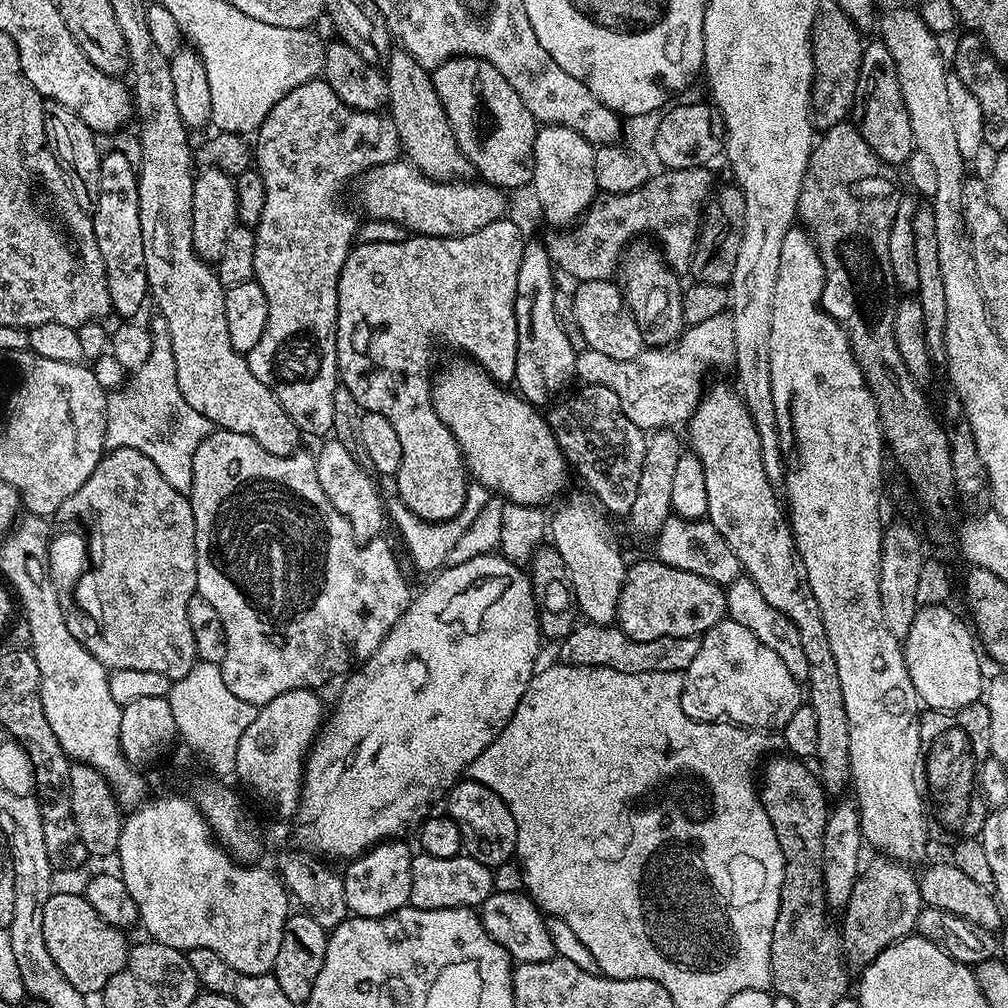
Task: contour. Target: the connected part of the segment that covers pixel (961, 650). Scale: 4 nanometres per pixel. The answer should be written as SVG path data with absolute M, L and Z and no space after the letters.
M948 604L917 607L914 622L910 622L910 630L902 638L906 670L916 691L916 699L925 709L934 712L956 712L960 708L975 704L981 699L986 688L986 679L984 680L983 674L980 673L981 653L978 651L977 637L969 621L950 609Z

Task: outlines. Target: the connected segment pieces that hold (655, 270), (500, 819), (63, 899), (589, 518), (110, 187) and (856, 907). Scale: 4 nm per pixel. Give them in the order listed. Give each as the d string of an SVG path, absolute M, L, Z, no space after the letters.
M636 242L627 249L618 265L618 283L624 294L624 301L636 316L644 330L644 342L648 346L667 346L676 341L686 327L681 304L681 277L672 271L664 259L661 249Z
M461 778L448 789L446 801L448 800L447 815L452 817L454 822L458 822L458 830L462 830L464 839L463 851L474 857L478 862L482 862L488 868L499 869L499 864L510 861L516 855L516 827L514 826L514 814L486 786L467 778Z
M53 891L42 910L42 938L46 938L46 950L50 950L54 966L62 970L62 978L66 978L74 990L85 994L103 993L106 982L126 966L130 940L124 936L127 935L110 926L79 891Z
M581 490L569 500L563 500L555 505L556 513L550 516L551 547L562 554L562 562L566 562L579 615L590 624L611 625L616 618L626 571L620 544L608 525L609 517L597 507L587 491Z
M105 151L100 157L98 202L90 213L94 238L98 238L98 250L102 250L102 262L106 266L112 312L120 318L139 317L136 315L143 310L144 300L146 304L149 299L137 175L137 167L126 158L126 154Z
M876 856L869 865L861 871L859 879L856 880L854 891L850 894L847 906L842 910L844 916L840 921L841 944L843 946L845 961L854 970L863 970L884 949L896 944L905 937L911 935L917 924L918 914L924 907L921 898L919 879L907 869L909 868L901 861L893 860L891 857Z

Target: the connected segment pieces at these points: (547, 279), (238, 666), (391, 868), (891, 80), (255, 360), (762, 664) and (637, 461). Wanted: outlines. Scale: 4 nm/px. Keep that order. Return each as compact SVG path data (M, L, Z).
M529 239L522 250L522 262L518 266L518 290L514 294L514 322L518 326L514 388L533 406L551 405L565 391L563 388L571 380L577 379L578 350L570 346L570 338L566 338L566 330L562 330L554 310L554 294L558 291L555 275L557 273L546 246L539 239Z
M214 430L202 441L198 450L194 450L194 478L190 499L196 527L196 590L202 598L206 598L206 602L210 602L210 606L214 606L214 610L218 610L218 618L222 618L228 643L222 665L226 686L230 686L230 691L236 697L242 698L242 702L263 706L278 698L278 694L286 694L290 690L320 690L332 675L343 677L353 665L359 666L371 658L374 650L382 646L386 634L390 634L394 622L398 622L398 618L402 618L402 614L408 609L408 580L404 577L391 546L384 538L362 542L356 537L350 522L346 522L346 518L338 514L330 498L326 498L322 482L318 482L316 457L311 451L308 453L297 450L289 456L279 456L270 454L246 434Z
M400 838L383 840L367 852L347 861L348 868L342 872L345 884L346 906L352 916L362 918L382 918L400 908L409 907L410 866L414 855Z
M876 38L873 44L868 42L864 45L856 83L854 123L862 138L866 138L866 146L870 146L870 150L874 150L874 154L878 154L882 162L893 166L907 165L914 151L910 114L902 98L898 70L894 66L894 54L890 54L890 50L880 38Z
M323 78L308 80L294 90L290 90L290 94L286 94L286 98L282 98L282 102L278 102L278 106L274 106L274 110L270 110L270 114L266 114L266 118L254 133L254 167L257 172L262 174L262 182L266 182L266 206L262 206L262 218L254 229L256 234L254 279L258 286L262 286L262 290L266 294L268 313L266 314L266 330L262 330L262 338L258 341L258 346L254 346L254 350L247 352L246 359L254 378L258 378L258 382L262 382L262 386L266 386L276 395L278 402L286 410L286 414L290 414L290 418L295 422L301 433L308 435L309 432L312 436L324 438L331 433L332 423L334 422L334 390L338 387L338 369L336 366L338 278L342 274L342 266L346 262L348 253L354 247L358 227L358 219L356 220L354 213L347 212L344 209L344 204L340 201L340 195L343 194L348 180L354 179L355 176L356 179L363 177L364 173L380 164L388 164L390 161L397 159L401 152L402 145L398 138L398 130L394 126L391 115L385 114L383 111L363 112L346 106L346 102L342 102L342 98L338 98L338 94L334 94L334 90L330 90L330 86Z
M727 618L718 621L710 631L700 636L698 654L694 654L694 662L690 662L690 666L683 673L683 678L682 710L686 710L686 714L690 718L701 722L727 722L729 725L743 726L745 728L780 730L783 729L785 722L790 718L790 714L794 714L794 710L798 710L802 703L801 685L790 674L790 670L786 670L786 665L782 662L782 658L778 658L778 654L774 654L774 650L770 650L770 646L766 646L766 642L758 642L758 638L754 638L754 634L750 634L750 630L746 630L746 626L738 626L738 622Z
M589 384L583 385L581 389L572 393L570 396L565 395L562 399L559 399L546 414L548 425L551 426L552 433L555 436L555 440L559 444L559 448L563 451L565 459L569 465L573 468L573 471L578 472L579 476L584 480L584 485L587 491L595 498L595 501L609 514L624 514L629 515L633 508L633 500L638 490L638 481L642 476L642 465L646 456L646 446L648 445L647 433L640 427L636 426L634 422L631 422L630 418L626 417L625 411L622 410L622 404L618 399L618 396L614 394L609 387L604 387L601 384Z

